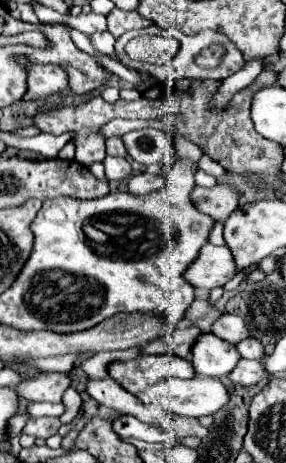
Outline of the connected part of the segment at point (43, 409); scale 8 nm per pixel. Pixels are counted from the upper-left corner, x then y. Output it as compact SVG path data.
M30 404L28 406L30 416L62 416L64 404Z

